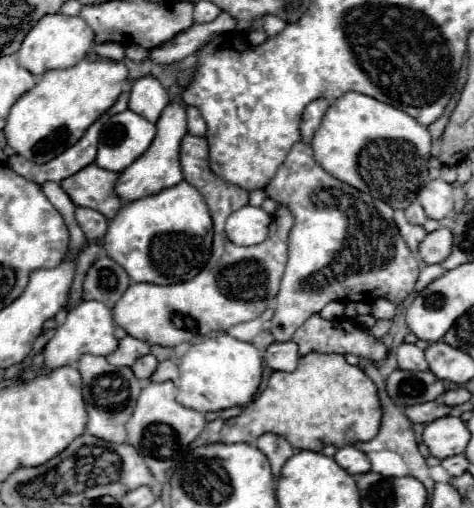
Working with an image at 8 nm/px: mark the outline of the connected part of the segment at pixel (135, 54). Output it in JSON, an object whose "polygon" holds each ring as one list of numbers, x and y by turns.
{"polygon":[[127,45,127,57,133,63,143,63,149,57,149,51,143,47,137,47,137,45]]}

